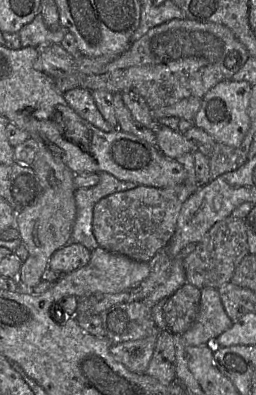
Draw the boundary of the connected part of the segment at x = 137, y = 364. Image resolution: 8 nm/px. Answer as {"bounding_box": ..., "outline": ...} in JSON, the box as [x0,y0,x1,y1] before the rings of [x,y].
{"bounding_box":[111,333,158,374],"outline":[[[153,333],[143,339],[112,344],[111,354],[129,371],[145,374],[153,356],[158,333]]]}

